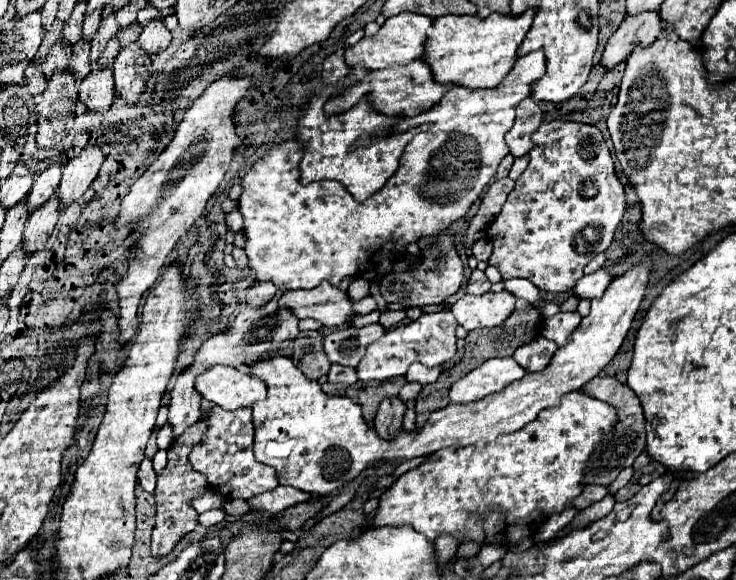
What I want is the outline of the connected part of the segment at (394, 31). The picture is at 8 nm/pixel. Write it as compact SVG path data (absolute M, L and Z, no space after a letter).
M401 13L397 17L389 17L377 35L363 37L359 43L345 51L345 63L349 67L363 65L367 69L387 69L393 65L405 65L423 55L423 47L427 43L427 29L433 25L433 19L419 13Z

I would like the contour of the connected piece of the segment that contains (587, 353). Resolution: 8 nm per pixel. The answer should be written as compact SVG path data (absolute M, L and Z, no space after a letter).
M645 255L641 263L635 263L629 271L625 271L621 277L611 279L609 287L605 289L603 297L591 301L591 311L587 317L581 319L579 327L571 333L571 341L559 347L551 359L551 363L539 371L539 373L525 373L523 379L517 383L511 383L509 387L501 389L495 395L487 395L485 399L473 401L473 403L449 403L443 409L431 411L427 423L421 429L405 431L401 429L393 439L381 439L377 435L375 427L369 425L361 415L361 405L353 403L345 395L327 395L321 391L317 381L307 379L289 357L285 355L271 355L265 359L259 359L251 365L251 373L259 379L265 379L267 383L267 399L253 405L253 425L255 425L255 459L261 463L267 463L275 467L279 483L297 487L305 493L311 493L315 497L327 497L339 493L347 483L357 479L365 469L375 467L377 463L403 463L415 457L425 457L433 451L451 447L451 445L475 445L475 443L489 443L501 433L513 433L521 427L525 427L529 421L537 417L539 411L547 407L555 407L559 399L573 391L581 389L587 381L591 381L619 351L635 313L639 311L639 305L643 301L647 283L651 275L651 257Z

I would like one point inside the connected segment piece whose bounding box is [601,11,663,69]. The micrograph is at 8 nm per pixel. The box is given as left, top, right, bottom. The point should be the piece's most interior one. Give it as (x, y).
(644, 28)

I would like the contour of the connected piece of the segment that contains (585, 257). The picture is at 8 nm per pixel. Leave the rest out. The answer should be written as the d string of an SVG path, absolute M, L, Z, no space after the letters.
M547 121L531 135L535 143L529 151L529 165L515 181L515 189L509 193L501 213L485 231L493 243L489 263L501 271L503 279L523 277L537 285L541 291L565 293L583 277L583 267L601 251L605 251L613 233L625 213L625 187L621 185L611 151L603 139L603 133L595 125L577 121Z

